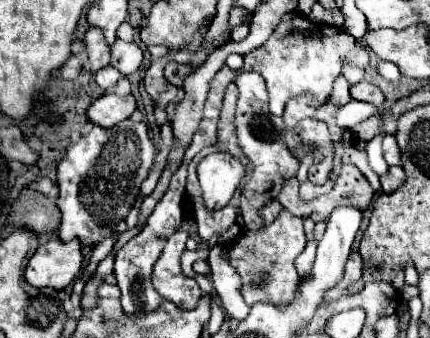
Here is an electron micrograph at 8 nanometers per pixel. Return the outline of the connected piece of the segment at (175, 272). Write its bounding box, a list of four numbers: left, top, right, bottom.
[152,230,202,310]

